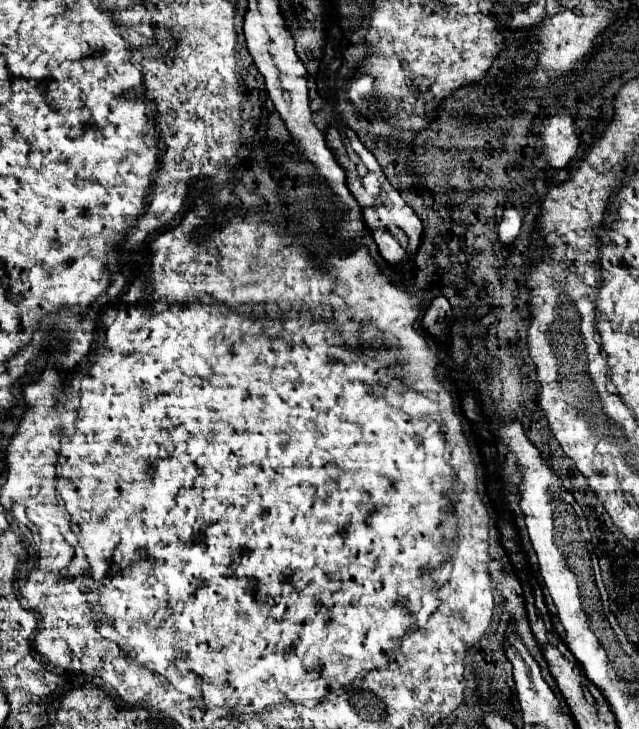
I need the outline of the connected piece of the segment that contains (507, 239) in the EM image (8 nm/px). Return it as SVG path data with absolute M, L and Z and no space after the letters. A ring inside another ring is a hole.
M507 208L503 214L503 220L499 224L499 240L503 244L511 244L517 238L521 224L523 224L523 216L515 208Z

